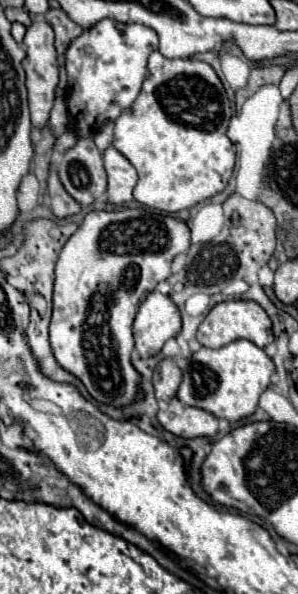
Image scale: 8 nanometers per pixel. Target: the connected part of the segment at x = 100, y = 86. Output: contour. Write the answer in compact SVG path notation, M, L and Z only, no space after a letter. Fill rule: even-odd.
M113 19L99 21L69 43L65 51L65 67L69 75L67 109L71 129L77 137L93 137L103 121L115 121L121 113L131 111L143 81L149 77L147 59L157 45L159 39L149 27L115 23Z

